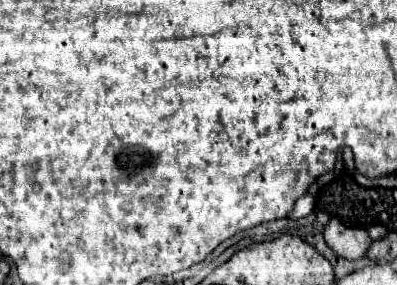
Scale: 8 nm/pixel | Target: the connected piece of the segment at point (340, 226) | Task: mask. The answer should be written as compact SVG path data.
M332 218L326 224L324 238L326 238L328 246L338 256L342 256L346 260L362 258L366 254L366 250L370 248L370 244L372 244L366 228L362 228L362 226L346 226L338 218Z

